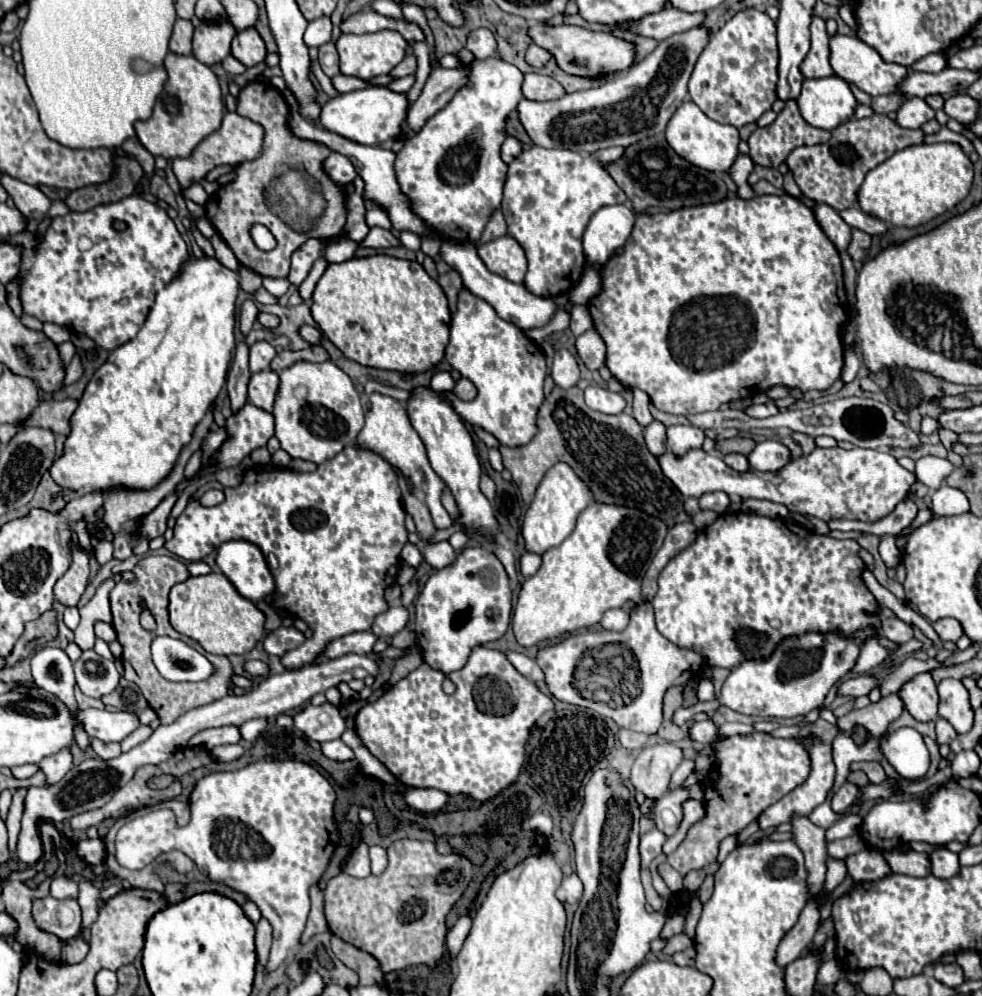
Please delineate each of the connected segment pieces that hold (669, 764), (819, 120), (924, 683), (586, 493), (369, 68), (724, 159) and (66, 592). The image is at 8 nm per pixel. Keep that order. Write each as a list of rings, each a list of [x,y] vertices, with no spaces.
[[[671,742],[647,746],[639,752],[631,768],[631,782],[647,798],[661,798],[667,792],[669,778],[681,760],[681,748]]]
[[[837,76],[807,78],[797,100],[803,118],[823,130],[833,130],[853,116],[857,106],[849,84]]]
[[[929,672],[919,674],[911,678],[907,684],[901,686],[899,696],[905,702],[905,708],[911,712],[911,716],[919,722],[935,722],[937,706],[939,706],[939,694],[937,686]]]
[[[557,462],[553,468],[547,470],[545,478],[541,480],[535,492],[535,498],[529,510],[525,512],[525,520],[523,520],[525,548],[529,552],[543,554],[553,546],[559,546],[573,532],[579,512],[585,510],[589,502],[593,502],[593,498],[591,498],[591,488],[587,486],[587,482],[583,482],[583,478],[579,478],[571,470],[571,466],[567,466],[565,462]]]
[[[383,30],[375,34],[341,34],[339,40],[335,42],[339,58],[341,58],[341,74],[347,76],[357,76],[363,80],[371,80],[381,74],[389,74],[393,66],[397,66],[405,58],[405,48],[407,42],[399,32],[393,30]]]
[[[685,100],[677,108],[677,112],[671,116],[667,130],[665,130],[665,136],[667,136],[669,146],[681,158],[685,158],[693,166],[699,166],[699,168],[705,168],[705,170],[711,170],[711,172],[725,172],[733,164],[735,156],[739,154],[739,150],[737,150],[737,146],[739,146],[737,128],[727,126],[727,124],[719,124],[719,122],[707,118],[701,112],[701,108],[691,100]]]
[[[71,542],[71,566],[69,570],[57,580],[53,586],[55,600],[63,606],[77,606],[79,598],[83,596],[87,584],[89,584],[89,560],[93,558],[93,550],[85,550],[79,542]]]

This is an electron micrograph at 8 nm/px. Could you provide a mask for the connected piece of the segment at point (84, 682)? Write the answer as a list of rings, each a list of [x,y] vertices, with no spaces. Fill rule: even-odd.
[[[85,650],[75,662],[77,686],[85,696],[101,698],[113,692],[119,684],[119,672],[113,660],[105,660],[93,650]]]

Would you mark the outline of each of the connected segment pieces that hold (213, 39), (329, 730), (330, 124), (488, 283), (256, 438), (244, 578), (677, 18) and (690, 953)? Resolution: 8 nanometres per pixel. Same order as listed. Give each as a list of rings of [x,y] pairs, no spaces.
[[[201,22],[193,36],[193,56],[207,66],[221,62],[229,56],[235,34],[231,22]]]
[[[329,702],[323,706],[305,706],[293,716],[293,722],[297,730],[305,732],[315,742],[337,740],[345,732],[345,718]]]
[[[365,88],[355,90],[349,94],[341,94],[331,98],[327,104],[321,106],[319,124],[343,138],[349,138],[359,144],[375,146],[399,134],[399,126],[407,116],[407,96],[395,94],[387,88]]]
[[[441,240],[441,256],[443,260],[455,268],[461,278],[463,278],[463,286],[467,290],[471,290],[475,296],[487,300],[495,310],[497,314],[507,320],[507,322],[513,322],[515,326],[519,326],[521,330],[533,330],[533,328],[543,328],[547,326],[547,322],[553,318],[553,314],[557,312],[557,304],[555,300],[551,298],[539,298],[539,296],[533,296],[531,292],[525,292],[525,286],[521,284],[515,284],[515,282],[509,282],[493,272],[487,270],[487,266],[481,262],[481,258],[477,256],[475,252],[475,244],[471,242],[447,242],[447,240]]]
[[[245,404],[227,420],[229,440],[219,452],[219,466],[237,466],[253,450],[267,444],[273,436],[273,416],[253,404]]]
[[[247,540],[223,542],[217,550],[217,566],[231,580],[237,592],[251,602],[263,600],[275,590],[263,552]]]
[[[667,4],[663,10],[655,12],[655,14],[647,14],[639,20],[627,20],[627,22],[619,22],[617,30],[623,32],[631,32],[631,34],[641,34],[645,38],[655,38],[655,40],[665,40],[671,34],[677,32],[685,32],[693,26],[699,26],[705,20],[703,12],[695,12],[695,14],[687,14],[681,10],[675,10],[671,4]]]
[[[693,947],[677,952],[672,956],[672,960],[679,966],[693,966],[695,963],[696,951]]]

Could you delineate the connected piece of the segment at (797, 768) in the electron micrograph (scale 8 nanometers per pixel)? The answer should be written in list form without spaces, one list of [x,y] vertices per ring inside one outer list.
[[[711,720],[697,722],[691,728],[691,738],[701,744],[713,744],[717,754],[715,770],[719,776],[703,782],[705,818],[689,828],[681,846],[667,858],[667,862],[683,876],[689,870],[703,870],[705,866],[713,864],[723,838],[737,836],[743,828],[757,820],[767,806],[779,802],[791,790],[801,786],[811,772],[811,756],[805,740],[773,738],[771,734],[761,732],[721,736],[717,724]]]

